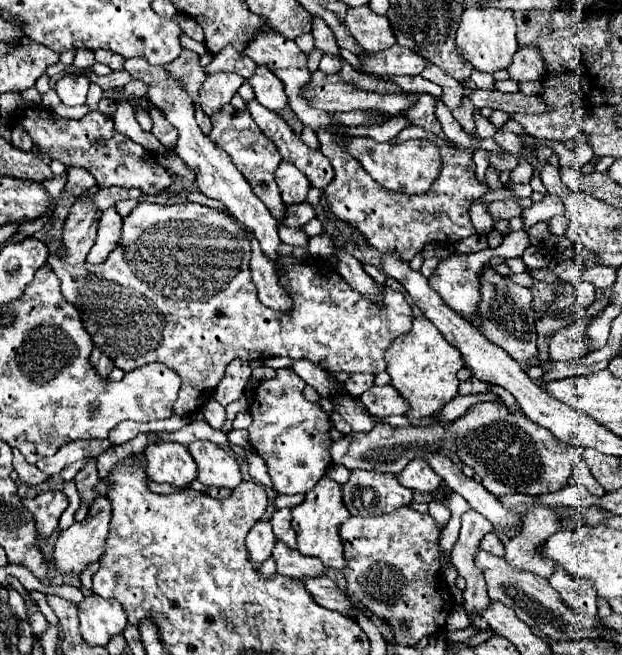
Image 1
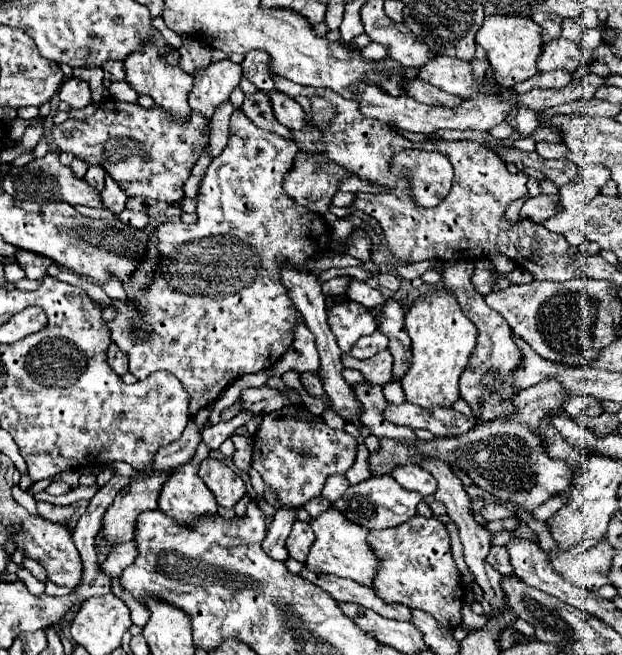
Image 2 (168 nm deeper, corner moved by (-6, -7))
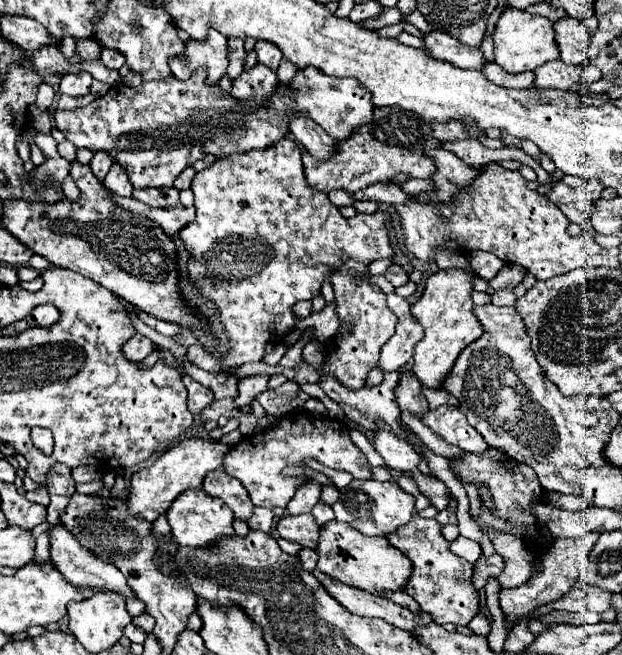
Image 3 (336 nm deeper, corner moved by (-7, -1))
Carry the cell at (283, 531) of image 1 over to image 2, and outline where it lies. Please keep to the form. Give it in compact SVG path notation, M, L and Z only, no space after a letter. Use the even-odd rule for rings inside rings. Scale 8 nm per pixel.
M295 521L289 537L287 537L287 551L289 551L289 557L297 559L297 561L305 561L307 559L307 553L311 549L311 543L315 541L313 537L313 531L311 531L311 525L305 523L305 521Z

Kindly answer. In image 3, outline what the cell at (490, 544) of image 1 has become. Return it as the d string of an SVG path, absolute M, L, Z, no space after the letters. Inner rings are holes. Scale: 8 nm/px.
M494 553L490 557L480 557L474 565L474 575L472 575L472 583L474 583L476 591L482 591L486 585L486 579L490 575L498 577L502 573L502 569L504 569L504 559L498 553Z

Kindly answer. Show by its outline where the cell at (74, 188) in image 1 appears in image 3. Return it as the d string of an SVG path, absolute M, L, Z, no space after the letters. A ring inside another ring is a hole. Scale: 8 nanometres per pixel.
M94 153L94 159L90 161L90 169L100 181L104 181L110 165L112 165L112 157L108 157L108 153Z

